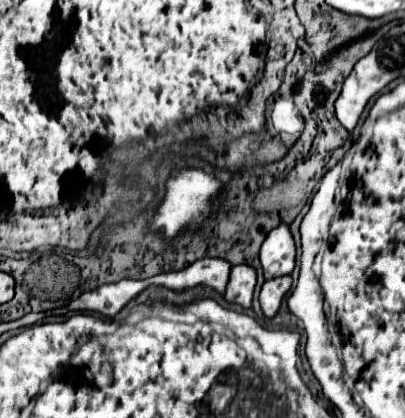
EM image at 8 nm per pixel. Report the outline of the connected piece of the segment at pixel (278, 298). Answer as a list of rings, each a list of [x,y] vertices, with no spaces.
[[[291,275],[275,277],[275,279],[263,283],[261,293],[259,293],[259,303],[267,317],[273,317],[279,311],[279,305],[289,289],[291,289]]]

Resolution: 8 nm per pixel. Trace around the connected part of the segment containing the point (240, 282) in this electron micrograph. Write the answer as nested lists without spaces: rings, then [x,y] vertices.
[[[235,265],[231,269],[231,277],[227,283],[227,293],[225,299],[231,303],[239,303],[241,307],[251,307],[253,299],[253,289],[257,283],[257,273],[251,265]]]

